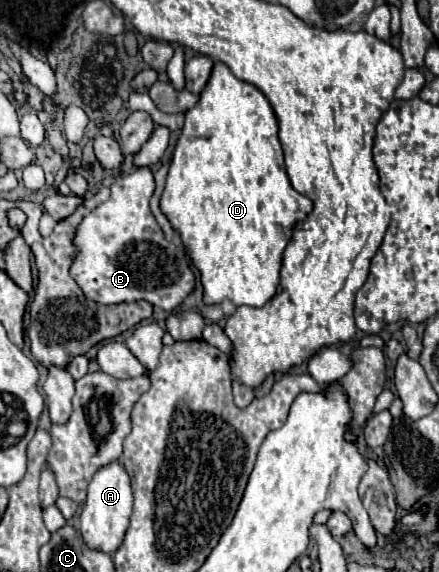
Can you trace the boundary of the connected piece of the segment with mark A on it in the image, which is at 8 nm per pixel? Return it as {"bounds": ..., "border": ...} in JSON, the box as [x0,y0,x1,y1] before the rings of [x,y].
{"bounds":[80,462,132,554],"border":[[[112,462],[106,464],[104,468],[98,468],[96,476],[88,484],[88,498],[80,514],[80,534],[88,544],[88,548],[108,554],[118,550],[118,546],[124,540],[130,514],[132,514],[132,486],[124,464]]]}

